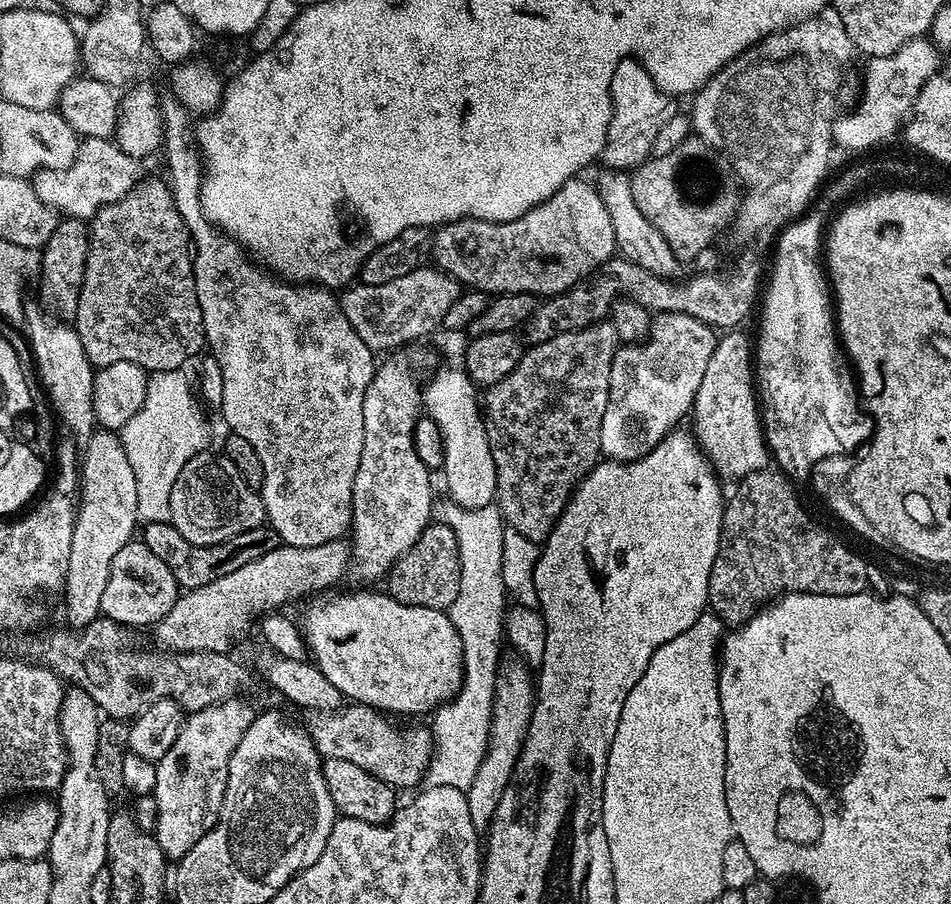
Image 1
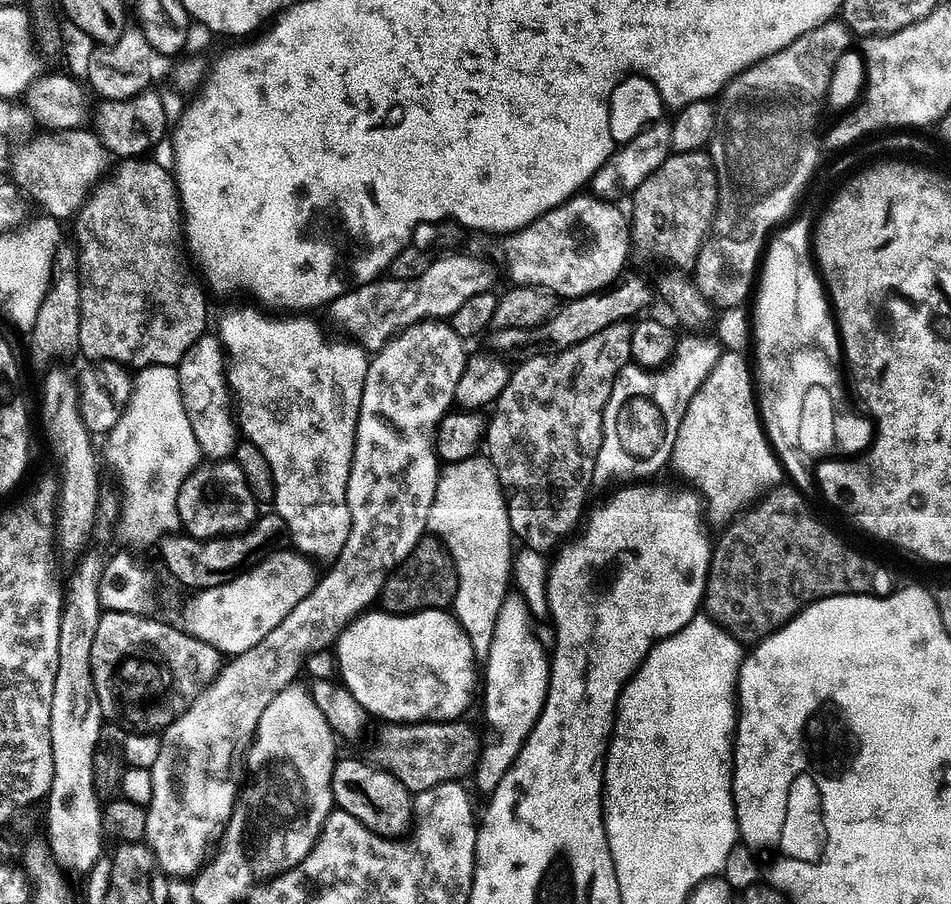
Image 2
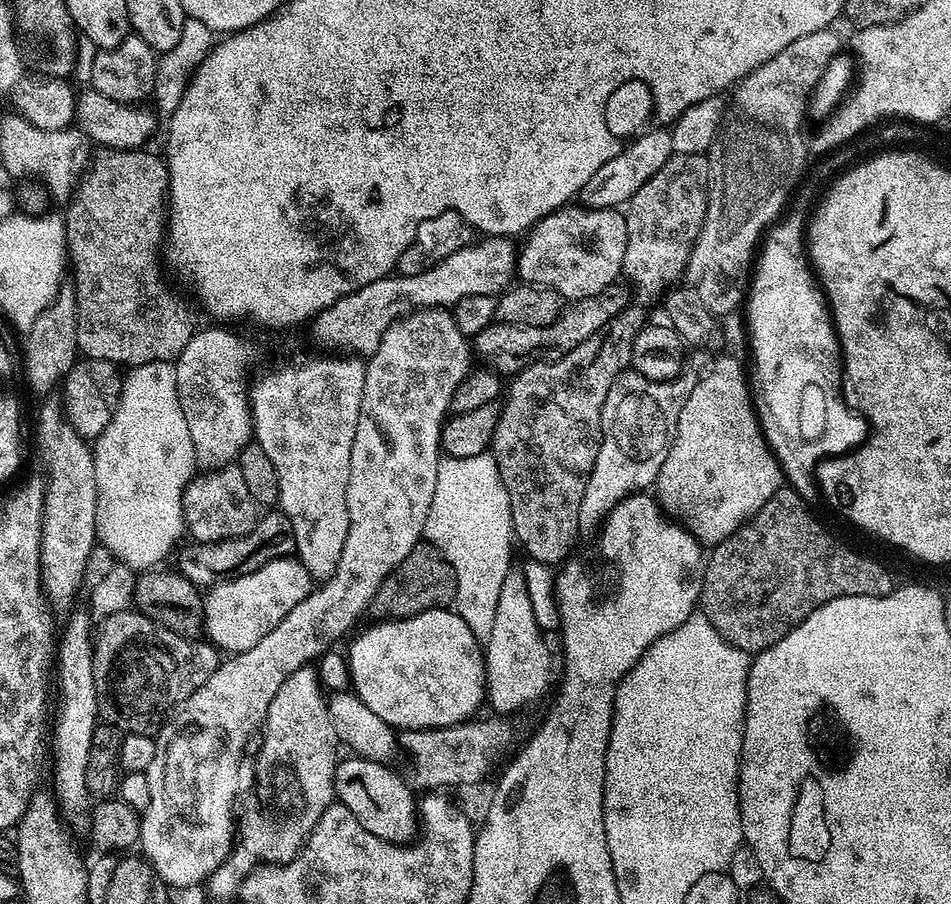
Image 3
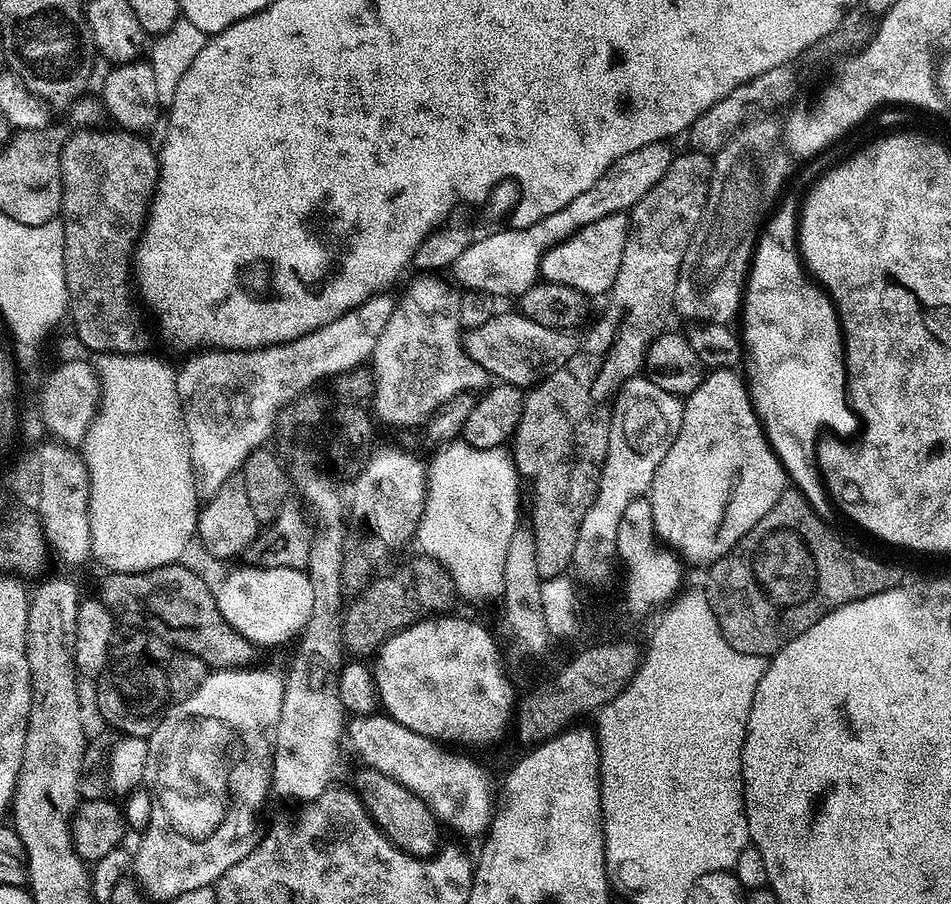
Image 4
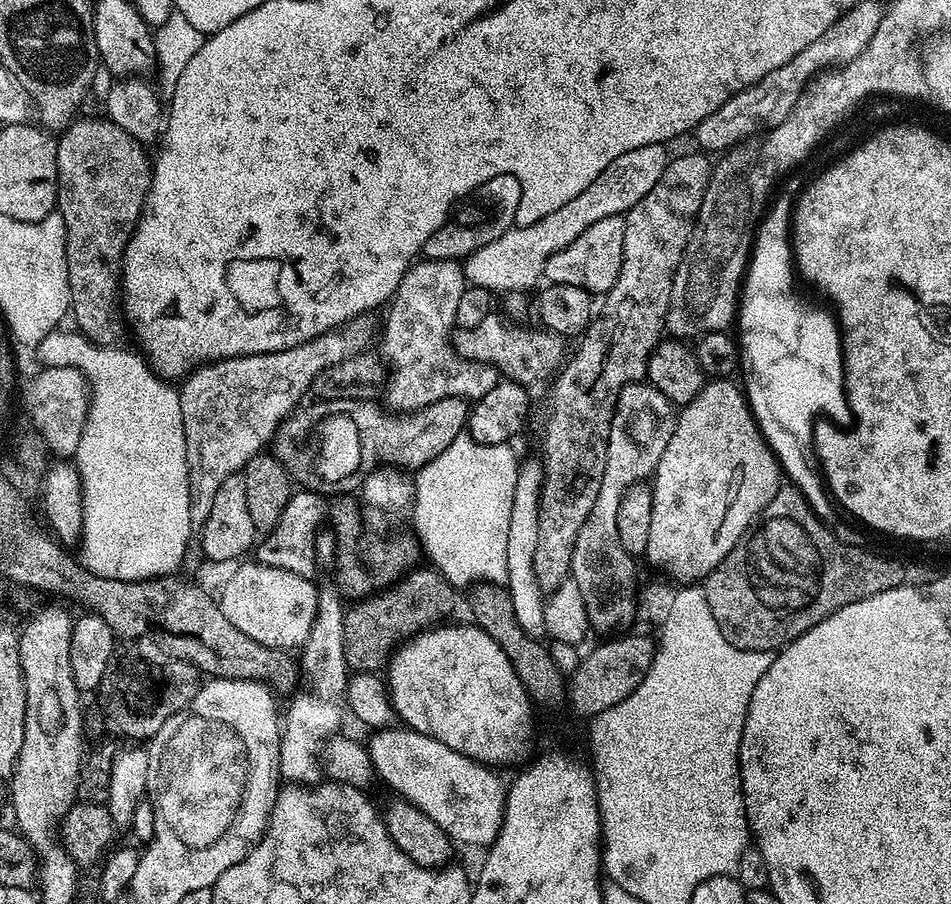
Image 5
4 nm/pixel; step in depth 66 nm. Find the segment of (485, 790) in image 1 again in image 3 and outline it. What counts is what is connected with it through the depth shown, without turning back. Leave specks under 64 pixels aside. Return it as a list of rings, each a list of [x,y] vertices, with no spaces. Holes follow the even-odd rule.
[[[518,568],[509,569],[498,596],[490,638],[484,644],[486,700],[497,715],[508,716],[504,714],[526,707],[545,692],[550,682],[552,660],[542,637],[544,634],[534,616],[524,573]]]

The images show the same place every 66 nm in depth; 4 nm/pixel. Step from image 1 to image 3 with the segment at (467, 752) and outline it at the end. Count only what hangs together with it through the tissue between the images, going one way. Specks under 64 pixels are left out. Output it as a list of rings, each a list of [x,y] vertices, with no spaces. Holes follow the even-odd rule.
[[[493,457],[441,459],[437,488],[426,516],[423,539],[440,551],[456,575],[455,611],[470,626],[476,639],[485,642],[493,629],[503,579],[512,563],[514,531],[510,498]]]

